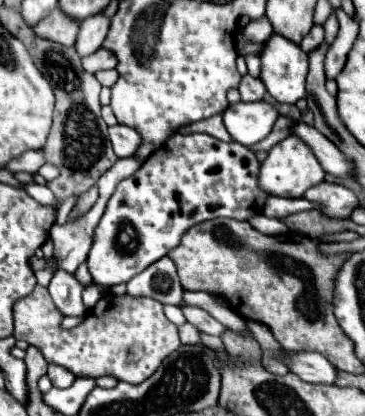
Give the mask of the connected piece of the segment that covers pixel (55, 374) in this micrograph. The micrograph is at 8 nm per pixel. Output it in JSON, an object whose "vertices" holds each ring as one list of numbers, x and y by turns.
{"vertices":[[48,364,48,376,56,388,68,388,76,378,70,370,60,368,58,364]]}

